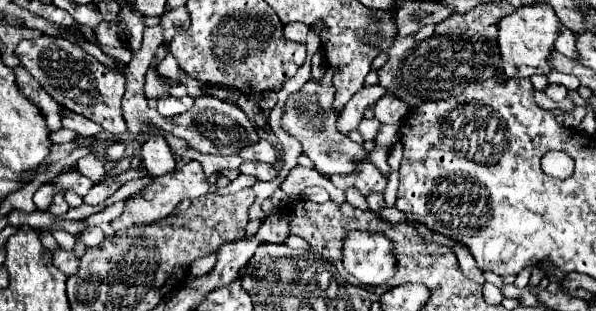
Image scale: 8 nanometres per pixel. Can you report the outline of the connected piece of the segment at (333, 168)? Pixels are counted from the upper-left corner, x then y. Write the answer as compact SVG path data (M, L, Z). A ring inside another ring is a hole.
M325 71L321 81L309 79L301 91L289 95L289 99L285 101L285 107L283 107L283 117L281 117L283 129L303 145L303 155L307 155L313 161L313 167L327 177L331 177L335 173L351 173L353 163L365 159L363 145L351 141L347 135L343 135L337 129L339 111L333 109L335 89L333 89L331 77L333 75L329 75L329 71Z

